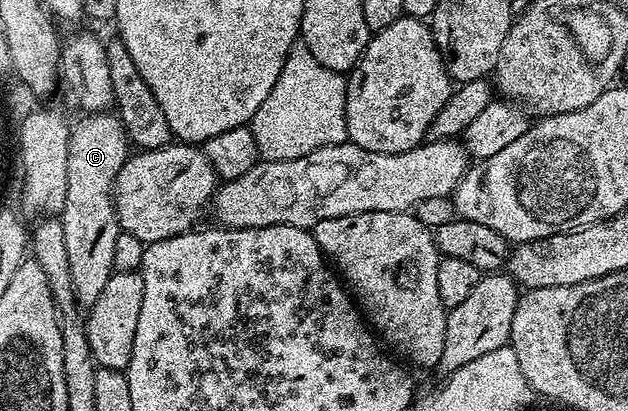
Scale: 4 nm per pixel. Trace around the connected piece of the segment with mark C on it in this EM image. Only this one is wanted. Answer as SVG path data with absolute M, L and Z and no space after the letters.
M109 111L92 112L70 129L68 138L68 194L60 219L65 249L72 270L74 296L83 309L90 309L100 298L108 278L114 275L112 253L119 234L118 213L114 211L114 183L132 148L117 115Z

